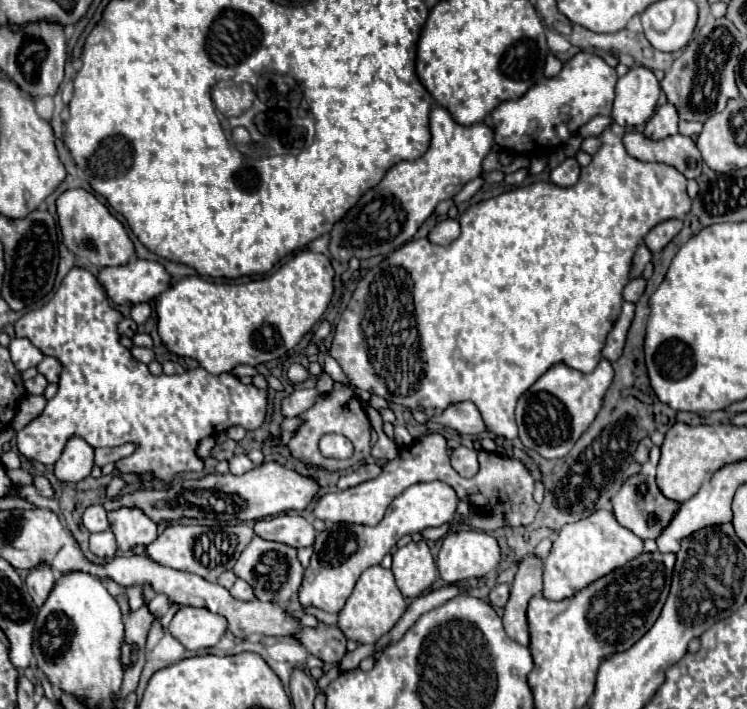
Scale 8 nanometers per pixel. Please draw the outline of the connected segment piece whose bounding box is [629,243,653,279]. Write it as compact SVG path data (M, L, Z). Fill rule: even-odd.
M641 243L639 247L637 247L637 251L635 251L635 257L633 257L633 267L631 267L631 277L633 279L637 279L639 275L641 275L641 271L645 269L645 265L651 261L651 249L645 245L645 243Z

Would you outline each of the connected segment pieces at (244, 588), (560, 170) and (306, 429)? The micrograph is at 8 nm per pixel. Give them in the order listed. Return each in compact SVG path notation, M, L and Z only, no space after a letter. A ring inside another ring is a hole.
M237 579L229 593L231 593L235 599L241 599L241 601L251 601L251 599L255 597L255 595L253 595L253 589L251 589L249 583L245 583L243 579Z
M565 159L551 171L551 183L559 187L573 187L579 179L579 163L577 159Z
M335 383L335 391L329 393L327 397L319 399L309 411L305 411L303 419L305 419L303 427L299 427L297 435L289 441L289 449L291 449L293 457L303 459L309 465L323 465L325 469L331 469L331 471L349 469L355 463L359 463L359 461L363 461L363 459L369 457L369 453L371 453L371 447L369 447L371 424L367 413L362 409L360 398L354 391L337 391L337 383ZM325 433L341 433L341 435L345 435L353 443L353 447L355 447L353 457L349 457L349 459L327 459L327 457L323 457L319 453L317 443L319 443L319 439Z

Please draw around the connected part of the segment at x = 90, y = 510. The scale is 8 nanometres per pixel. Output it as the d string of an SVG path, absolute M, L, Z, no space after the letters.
M91 505L91 507L87 507L85 513L83 513L83 525L91 533L107 531L109 529L109 523L107 523L107 513L105 513L103 505Z

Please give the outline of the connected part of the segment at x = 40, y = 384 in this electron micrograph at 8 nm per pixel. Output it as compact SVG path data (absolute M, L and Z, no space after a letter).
M37 375L35 379L25 381L25 393L27 395L43 395L45 387L47 387L47 381L45 381L43 375Z

